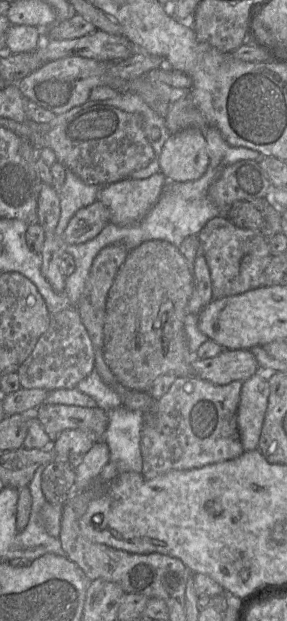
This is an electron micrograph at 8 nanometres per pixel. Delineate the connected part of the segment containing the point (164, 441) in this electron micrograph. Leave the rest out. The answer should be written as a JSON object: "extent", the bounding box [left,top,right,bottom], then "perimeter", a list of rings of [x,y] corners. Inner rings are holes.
{"extent":[141,376,243,479],"perimeter":[[[196,376],[178,377],[169,391],[153,404],[153,413],[144,413],[145,420],[141,432],[142,475],[147,479],[155,478],[171,470],[189,470],[205,465],[223,462],[239,457],[243,446],[237,428],[241,381],[227,385],[214,385]]]}

